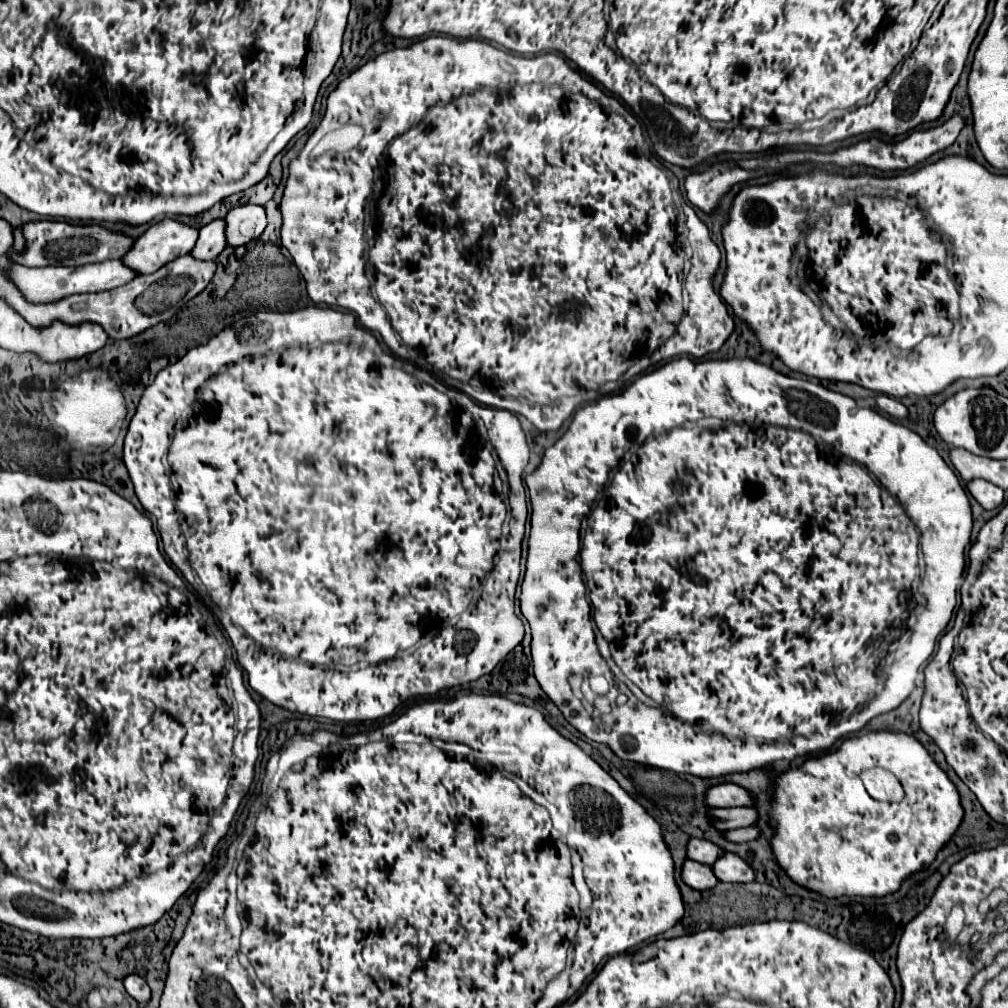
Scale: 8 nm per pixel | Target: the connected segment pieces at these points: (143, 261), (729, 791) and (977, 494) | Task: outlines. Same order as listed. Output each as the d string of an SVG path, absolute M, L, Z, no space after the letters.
M174 219L154 223L144 235L140 235L124 257L128 267L136 267L142 275L158 271L162 265L190 253L196 245L198 229Z
M720 783L708 789L706 803L710 807L752 807L756 797L736 783Z
M974 479L966 487L984 509L996 509L1004 503L1004 491L984 479Z

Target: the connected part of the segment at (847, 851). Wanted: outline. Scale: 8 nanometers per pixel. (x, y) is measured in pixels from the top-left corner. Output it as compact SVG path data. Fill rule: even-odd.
M874 731L862 737L850 737L838 751L822 755L820 759L808 759L800 769L790 769L774 781L772 827L776 833L772 837L772 851L778 865L798 885L826 897L884 897L894 893L904 877L934 861L936 853L960 825L962 813L956 787L920 745L920 741L904 733ZM870 767L884 767L898 777L906 791L902 803L882 803L868 795L860 779L860 771Z

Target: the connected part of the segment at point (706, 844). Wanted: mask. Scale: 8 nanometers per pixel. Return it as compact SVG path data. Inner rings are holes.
M690 839L688 843L688 857L694 861L712 865L722 855L724 855L724 849L708 839Z

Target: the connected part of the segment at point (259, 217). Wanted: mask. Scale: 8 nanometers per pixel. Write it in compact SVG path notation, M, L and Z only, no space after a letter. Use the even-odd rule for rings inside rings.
M242 205L234 207L226 215L228 221L228 245L248 245L256 241L266 229L266 211L262 205Z

